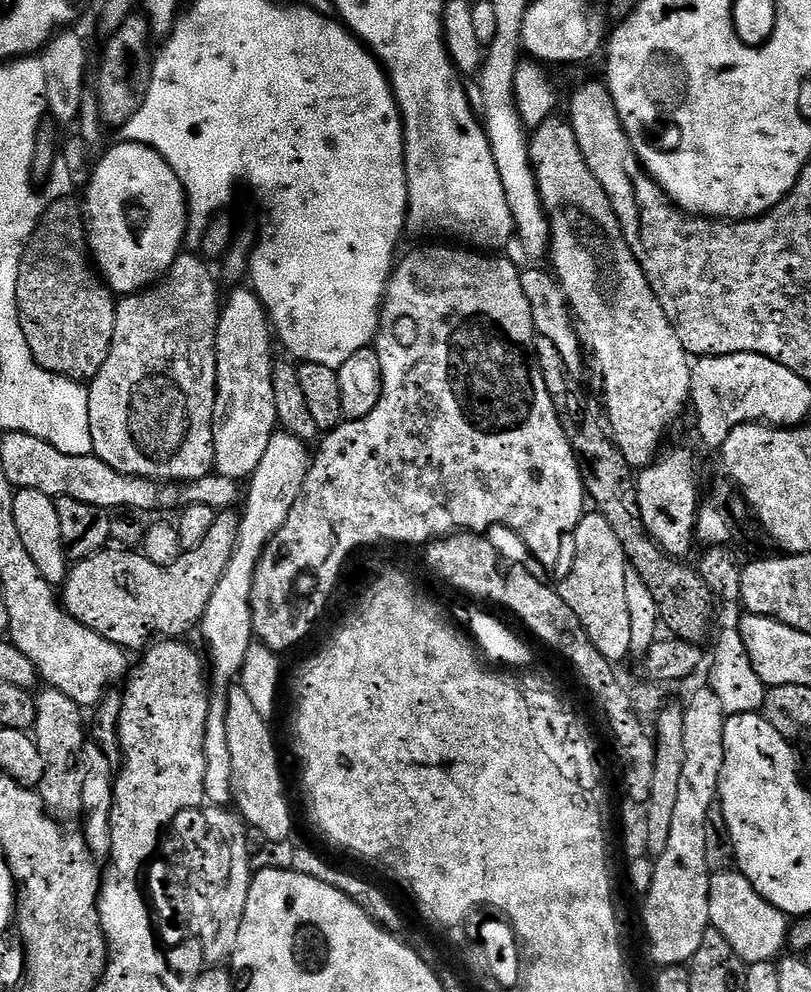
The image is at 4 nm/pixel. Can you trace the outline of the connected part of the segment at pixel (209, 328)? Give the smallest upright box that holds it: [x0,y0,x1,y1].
[87,254,222,482]

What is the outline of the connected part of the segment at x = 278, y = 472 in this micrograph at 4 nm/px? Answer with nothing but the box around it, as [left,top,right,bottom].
[202,430,310,806]

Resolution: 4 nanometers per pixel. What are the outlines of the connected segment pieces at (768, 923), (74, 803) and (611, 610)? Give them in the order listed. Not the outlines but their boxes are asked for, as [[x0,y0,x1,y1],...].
[[708,870,789,966],[34,687,86,822],[558,511,633,662]]

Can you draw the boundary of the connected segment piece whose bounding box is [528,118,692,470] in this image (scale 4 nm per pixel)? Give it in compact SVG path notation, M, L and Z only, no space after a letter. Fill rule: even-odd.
M564 118L543 120L540 127L531 133L528 153L540 191L540 201L552 226L551 267L560 281L560 288L568 300L573 317L586 337L587 347L591 355L592 352L596 355L596 364L600 367L600 380L604 383L604 408L608 411L607 427L618 450L622 450L622 458L626 458L634 470L643 470L661 451L665 443L664 435L671 430L672 423L683 414L684 408L686 412L689 407L692 399L690 354L682 342L678 342L678 334L674 334L674 326L670 326L666 310L662 310L642 266L636 260L624 236L618 214L614 214L614 206L606 190L602 190L602 182L594 178L590 166L586 164L578 138L574 138L572 125Z

